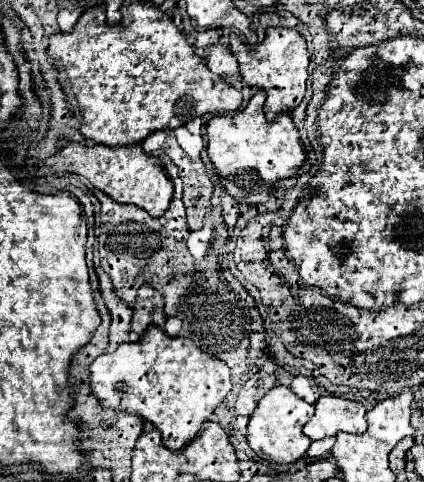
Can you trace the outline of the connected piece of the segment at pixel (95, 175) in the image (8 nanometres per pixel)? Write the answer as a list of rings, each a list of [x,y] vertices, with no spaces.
[[[70,143],[60,153],[52,155],[48,161],[50,161],[50,168],[46,166],[45,161],[44,165],[38,169],[38,176],[57,173],[82,175],[88,181],[92,181],[92,185],[96,189],[100,189],[102,193],[106,193],[110,199],[124,203],[124,205],[136,205],[136,207],[148,211],[152,217],[162,217],[174,195],[174,183],[162,169],[160,159],[146,155],[138,145],[114,149],[114,147],[106,147],[106,145],[86,147],[80,143]]]

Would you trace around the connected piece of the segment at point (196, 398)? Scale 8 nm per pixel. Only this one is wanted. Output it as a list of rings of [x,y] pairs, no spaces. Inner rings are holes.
[[[150,327],[138,343],[122,343],[114,353],[94,359],[90,387],[102,407],[150,421],[160,431],[164,447],[178,451],[198,435],[202,423],[232,389],[232,383],[230,369],[216,357],[202,353],[194,341],[172,339],[162,329]]]

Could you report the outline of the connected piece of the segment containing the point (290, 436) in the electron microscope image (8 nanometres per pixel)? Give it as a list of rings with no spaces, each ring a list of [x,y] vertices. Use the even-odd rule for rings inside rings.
[[[278,385],[274,389],[270,389],[270,393],[266,393],[266,397],[260,399],[254,413],[250,415],[246,441],[252,447],[252,451],[258,453],[260,457],[268,457],[280,465],[296,463],[310,447],[310,439],[302,433],[302,427],[312,419],[312,415],[314,415],[314,407],[310,403],[300,399],[288,387]]]

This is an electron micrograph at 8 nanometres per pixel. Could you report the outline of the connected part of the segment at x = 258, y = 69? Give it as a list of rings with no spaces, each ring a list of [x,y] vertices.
[[[268,27],[264,41],[260,45],[256,45],[252,51],[248,51],[248,45],[238,35],[232,33],[230,49],[234,51],[234,55],[238,59],[244,81],[266,91],[264,113],[268,119],[274,119],[278,113],[292,111],[294,107],[300,105],[300,101],[306,93],[310,55],[308,55],[304,37],[298,31],[286,29],[286,27]]]

